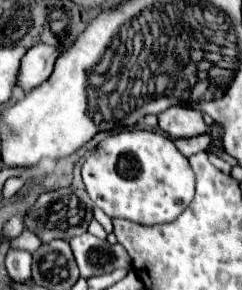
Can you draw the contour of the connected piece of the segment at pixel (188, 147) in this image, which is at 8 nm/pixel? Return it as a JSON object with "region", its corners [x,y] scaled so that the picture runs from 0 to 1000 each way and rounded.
{"region":[[[876,452],[835,459],[826,472],[727,479],[719,493],[727,493],[727,507],[736,507],[769,541],[785,541],[785,534],[802,534],[802,528],[826,528],[826,521],[851,521],[851,514],[860,514],[860,500],[876,493]]]}

